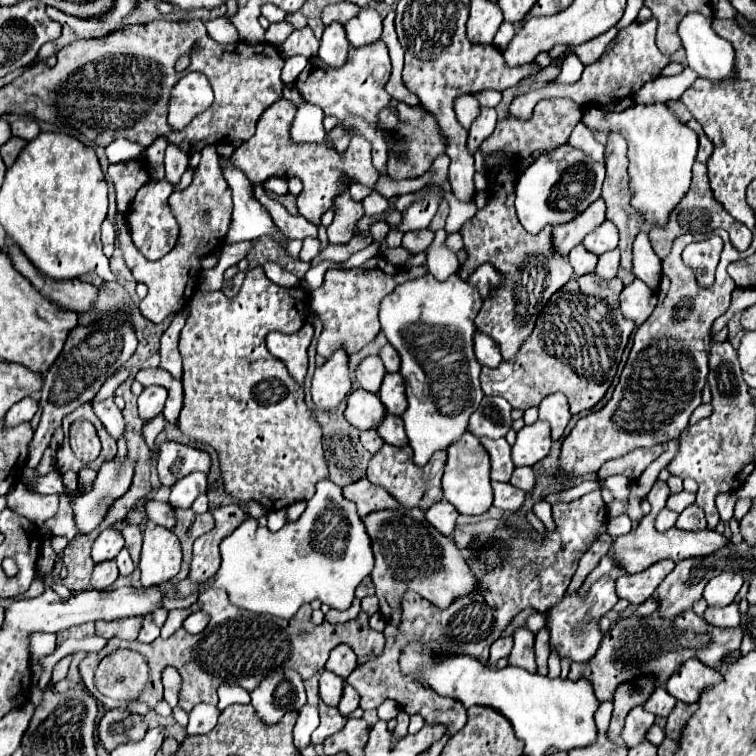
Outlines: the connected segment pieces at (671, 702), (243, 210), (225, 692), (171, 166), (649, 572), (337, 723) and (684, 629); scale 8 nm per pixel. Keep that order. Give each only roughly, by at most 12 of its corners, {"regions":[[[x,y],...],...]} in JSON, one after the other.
{"regions":[[[663,688],[647,698],[643,708],[655,716],[669,716],[675,698]],[[217,144],[221,172],[233,192],[225,242],[281,234],[255,200],[249,178],[231,164],[233,144]],[[241,686],[219,688],[219,710],[231,704],[247,704],[249,692]],[[167,146],[165,170],[171,170],[171,184],[187,170],[187,154]],[[657,562],[617,578],[617,596],[631,604],[651,598],[675,562]],[[319,702],[321,724],[311,734],[311,744],[321,744],[339,732],[347,720],[337,708]],[[693,610],[619,620],[587,664],[599,702],[619,684],[665,684],[689,658],[715,668],[739,650],[739,628]]]}

